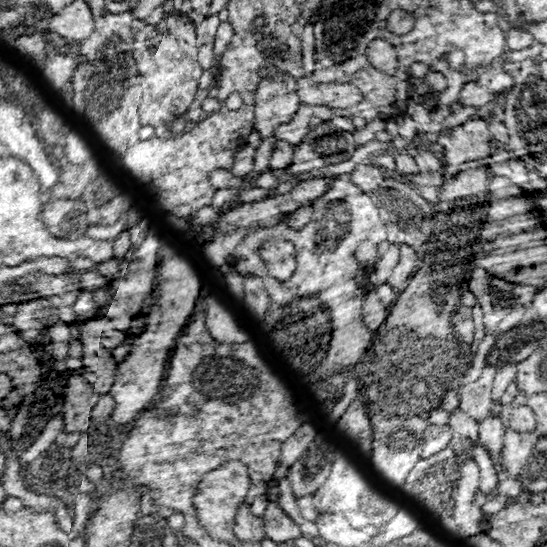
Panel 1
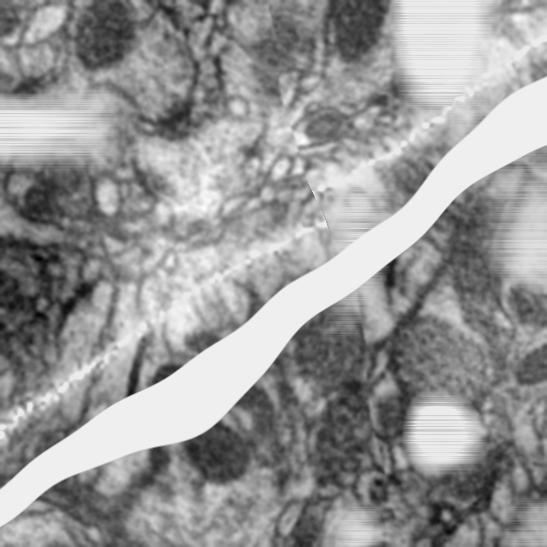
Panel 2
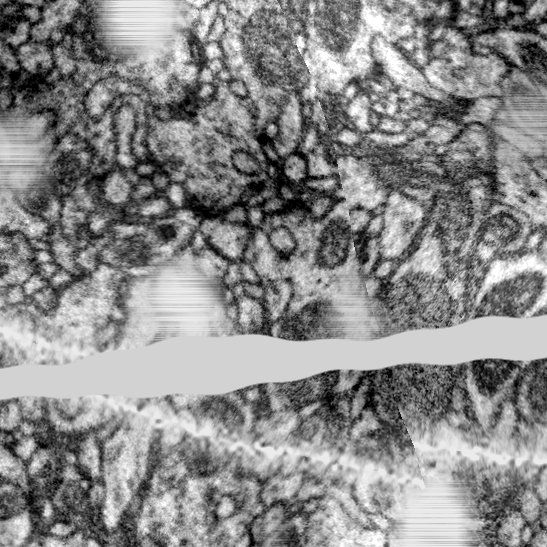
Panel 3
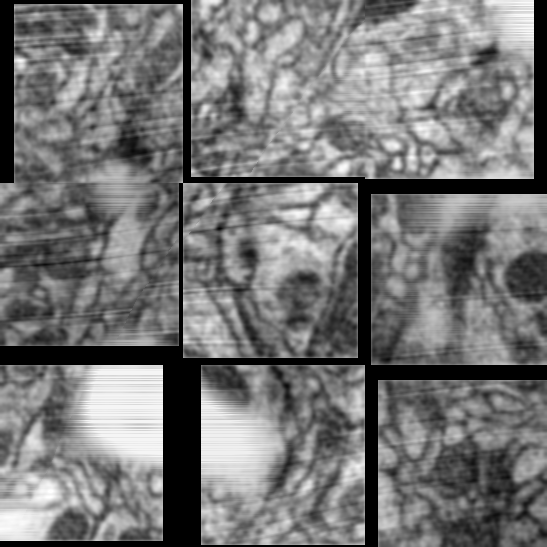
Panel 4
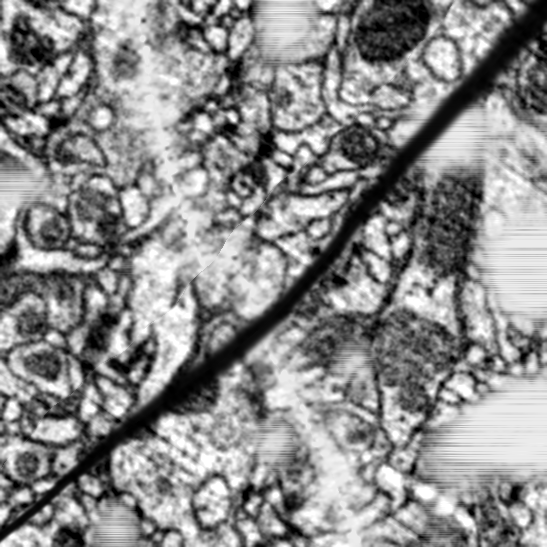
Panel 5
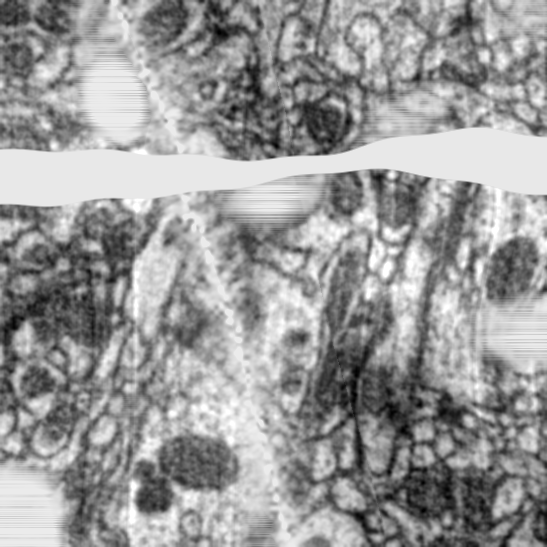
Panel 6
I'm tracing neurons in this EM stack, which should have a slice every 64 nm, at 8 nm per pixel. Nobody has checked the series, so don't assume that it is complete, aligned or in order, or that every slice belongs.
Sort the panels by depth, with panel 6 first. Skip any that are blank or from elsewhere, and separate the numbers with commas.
6, 4, 5, 1, 2, 3

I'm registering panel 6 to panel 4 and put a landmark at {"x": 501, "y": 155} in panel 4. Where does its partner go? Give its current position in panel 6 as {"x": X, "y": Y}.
{"x": 493, "y": 111}

